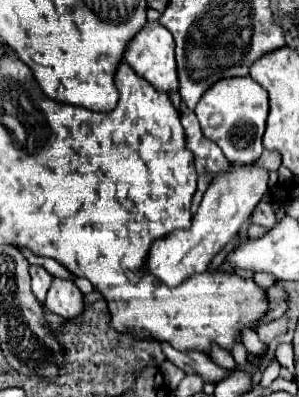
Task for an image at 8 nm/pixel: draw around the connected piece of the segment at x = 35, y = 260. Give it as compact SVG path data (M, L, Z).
M21 250L29 264L35 264L35 266L43 266L47 272L51 272L55 278L63 278L63 280L73 280L73 274L67 272L67 268L63 268L63 264L59 264L57 260L51 260L51 258L39 258L39 256L33 256L29 250Z

